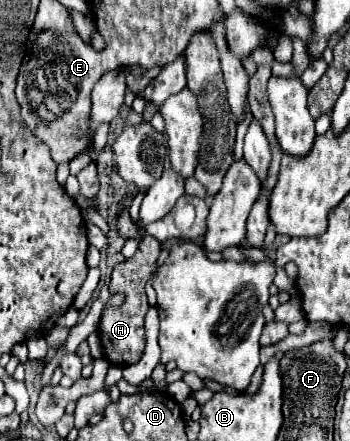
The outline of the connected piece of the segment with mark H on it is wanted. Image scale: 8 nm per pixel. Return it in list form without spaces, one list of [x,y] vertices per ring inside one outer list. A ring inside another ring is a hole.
[[[142,235],[140,237],[138,251],[130,259],[114,265],[112,281],[110,281],[110,287],[108,289],[110,289],[110,295],[122,293],[124,295],[124,303],[118,305],[118,307],[114,307],[114,305],[104,307],[102,317],[100,317],[100,327],[98,327],[98,335],[100,335],[100,343],[102,343],[102,355],[112,365],[128,367],[132,363],[138,363],[140,357],[142,357],[142,353],[144,353],[144,345],[146,345],[146,337],[144,337],[144,315],[150,309],[148,297],[144,293],[144,285],[146,285],[148,277],[154,271],[156,259],[160,255],[160,249],[162,249],[162,243],[160,241],[156,241],[150,235]]]

